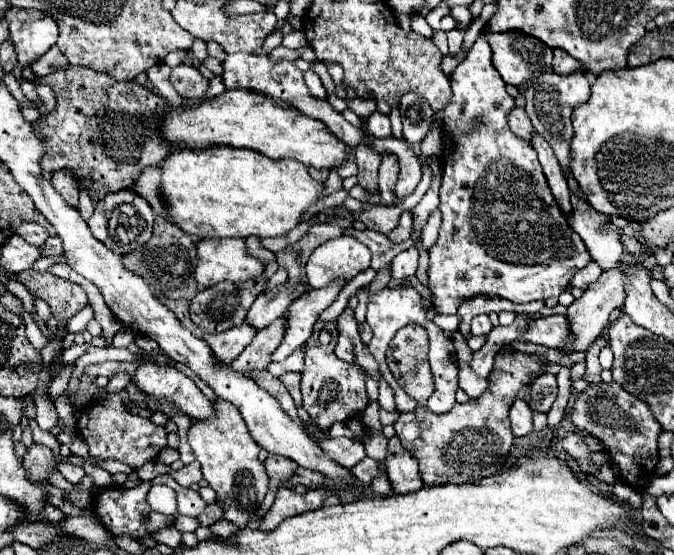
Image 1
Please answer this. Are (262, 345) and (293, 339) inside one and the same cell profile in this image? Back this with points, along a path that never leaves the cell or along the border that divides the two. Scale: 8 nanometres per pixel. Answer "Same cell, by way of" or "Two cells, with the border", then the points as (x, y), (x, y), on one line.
Two cells, with the border (271, 362), (272, 353), (274, 353), (274, 351), (280, 346), (280, 343), (284, 338), (285, 332), (287, 331), (288, 320), (285, 315)

